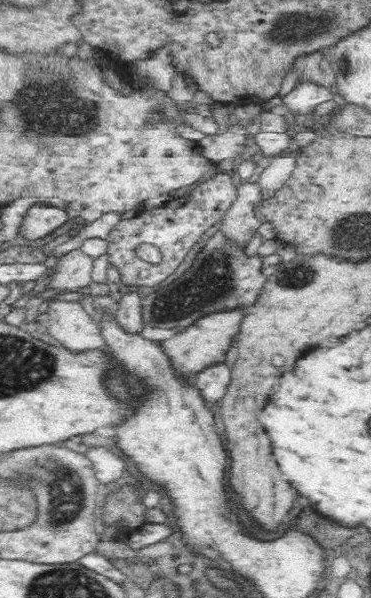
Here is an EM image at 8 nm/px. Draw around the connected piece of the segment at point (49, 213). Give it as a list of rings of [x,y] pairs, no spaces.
[[[38,204],[27,210],[18,234],[23,236],[24,241],[27,239],[33,242],[39,238],[45,238],[53,230],[62,227],[67,219],[69,216],[65,208],[55,204]]]

